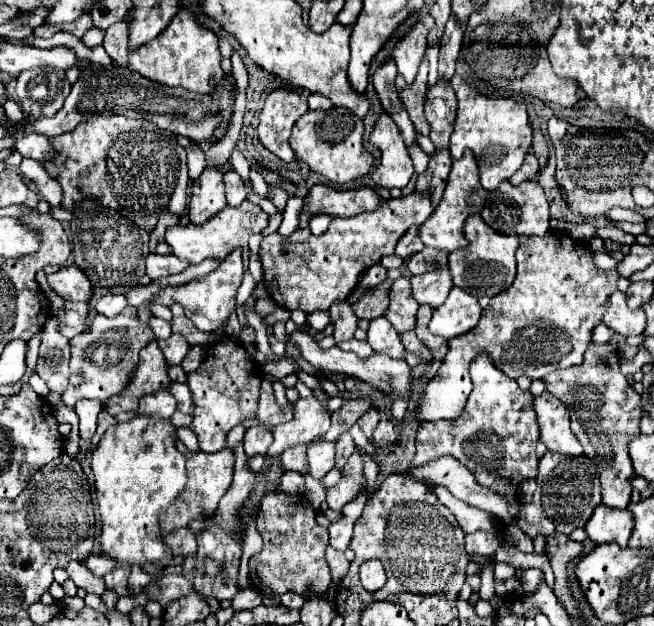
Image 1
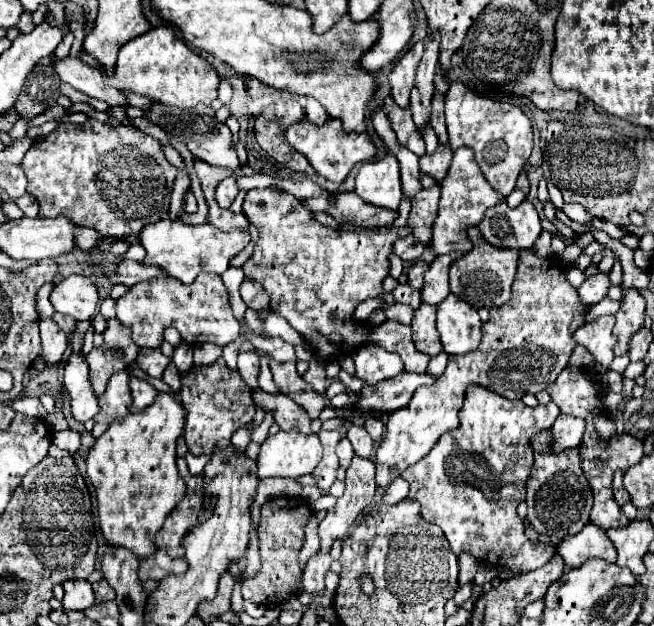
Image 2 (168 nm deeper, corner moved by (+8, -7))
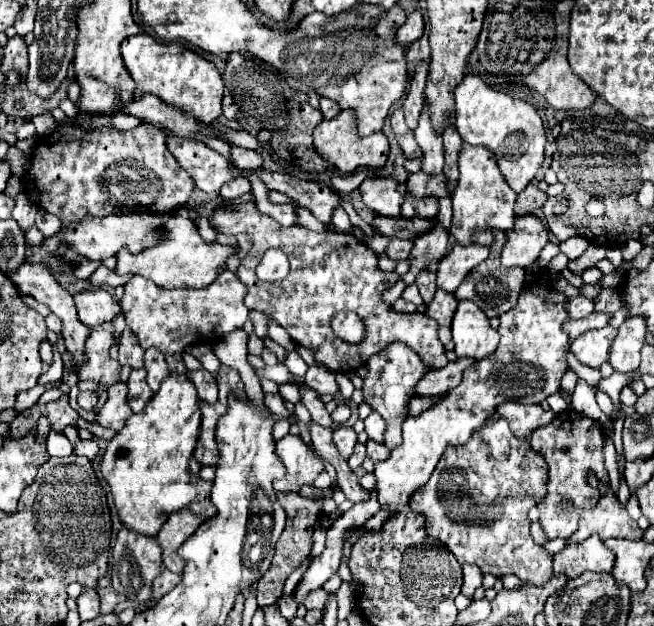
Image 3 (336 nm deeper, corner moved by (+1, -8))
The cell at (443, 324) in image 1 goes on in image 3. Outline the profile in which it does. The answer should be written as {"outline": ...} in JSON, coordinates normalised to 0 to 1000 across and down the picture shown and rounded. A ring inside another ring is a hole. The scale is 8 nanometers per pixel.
{"outline":[[[703,482],[691,511],[691,540],[700,572],[737,575],[758,559],[765,534],[725,482]]]}

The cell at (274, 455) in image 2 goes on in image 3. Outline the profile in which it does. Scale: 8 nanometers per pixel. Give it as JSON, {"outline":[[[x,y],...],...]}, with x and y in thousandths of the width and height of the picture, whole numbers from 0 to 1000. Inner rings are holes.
{"outline":[[[440,693],[431,703],[425,703],[422,706],[422,725],[431,732],[431,738],[434,738],[437,751],[440,751],[440,757],[437,757],[434,767],[422,767],[419,770],[419,783],[422,786],[456,786],[462,776],[477,773],[483,767],[483,760],[495,751],[495,741],[471,719],[471,712],[459,703],[459,696]]]}

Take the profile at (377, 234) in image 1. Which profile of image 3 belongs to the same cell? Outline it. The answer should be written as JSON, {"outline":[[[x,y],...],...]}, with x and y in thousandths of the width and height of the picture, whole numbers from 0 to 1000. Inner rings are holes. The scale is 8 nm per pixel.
{"outline":[[[382,323],[355,326],[352,332],[346,326],[330,326],[318,351],[330,371],[370,367],[382,377],[385,396],[361,435],[370,454],[379,457],[376,489],[419,508],[450,546],[459,546],[465,556],[480,559],[483,575],[492,578],[502,591],[544,591],[547,585],[560,581],[569,565],[578,565],[590,550],[606,543],[621,546],[661,588],[679,588],[685,581],[682,559],[670,543],[670,514],[642,498],[606,505],[599,489],[584,479],[584,470],[609,450],[609,438],[581,435],[575,428],[578,406],[572,406],[541,374],[520,374],[508,367],[474,371],[462,361],[431,364],[416,348],[401,345]],[[410,396],[428,396],[443,415],[443,438],[422,454],[398,450],[388,435]],[[517,495],[532,495],[544,498],[550,508],[566,508],[566,537],[550,553],[535,553],[511,537],[505,511]]]}

